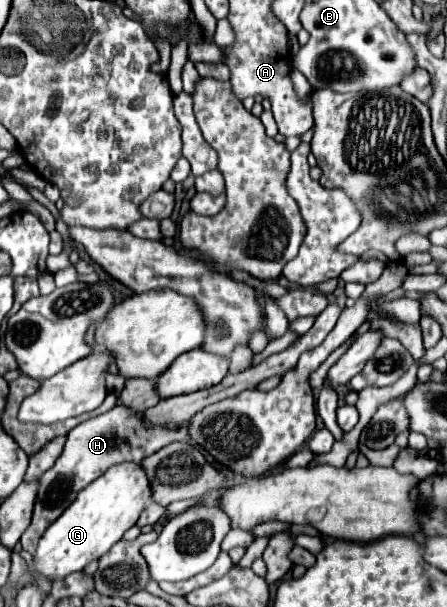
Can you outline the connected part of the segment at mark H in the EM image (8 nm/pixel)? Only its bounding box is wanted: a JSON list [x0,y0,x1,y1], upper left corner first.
[20,404,192,554]

